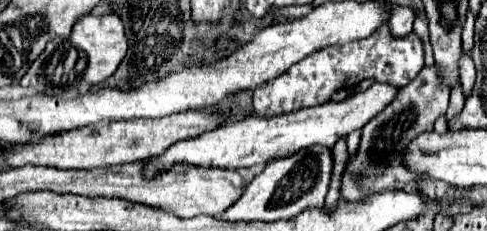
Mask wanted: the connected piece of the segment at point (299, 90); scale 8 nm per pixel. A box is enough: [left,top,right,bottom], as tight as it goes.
[253,26,423,118]

